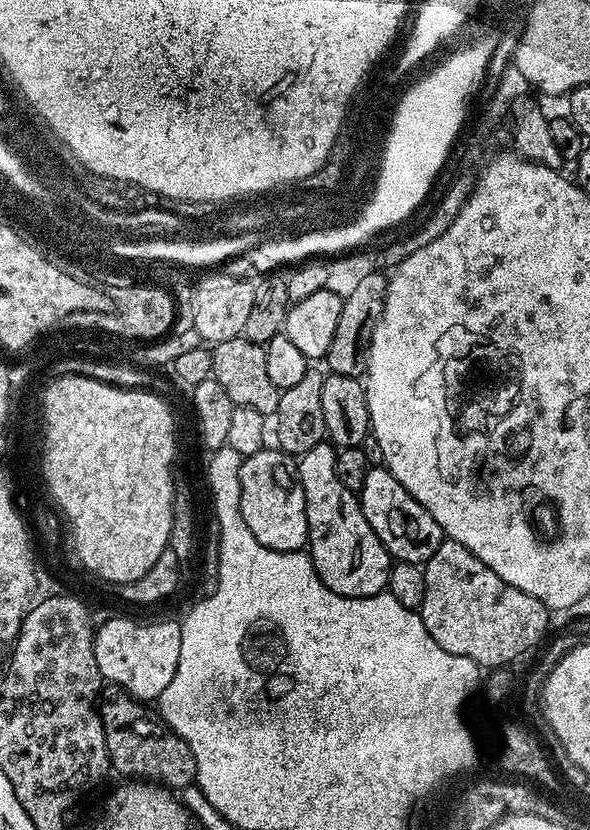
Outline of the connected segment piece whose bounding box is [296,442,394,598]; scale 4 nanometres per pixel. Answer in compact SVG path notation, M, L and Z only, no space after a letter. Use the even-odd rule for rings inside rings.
M322 442L298 457L296 469L302 482L302 490L306 494L306 522L308 523L308 543L306 551L314 562L314 570L318 570L318 578L334 594L342 594L346 598L370 598L374 594L385 591L388 586L388 575L393 566L393 559L388 555L386 546L370 530L370 522L366 522L366 514L362 514L357 493L342 486L342 478L336 473L337 449L331 443Z

